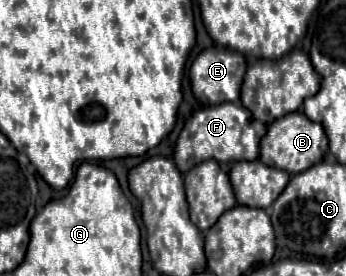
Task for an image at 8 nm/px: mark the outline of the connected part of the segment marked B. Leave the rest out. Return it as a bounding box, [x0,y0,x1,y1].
[259,111,327,173]

